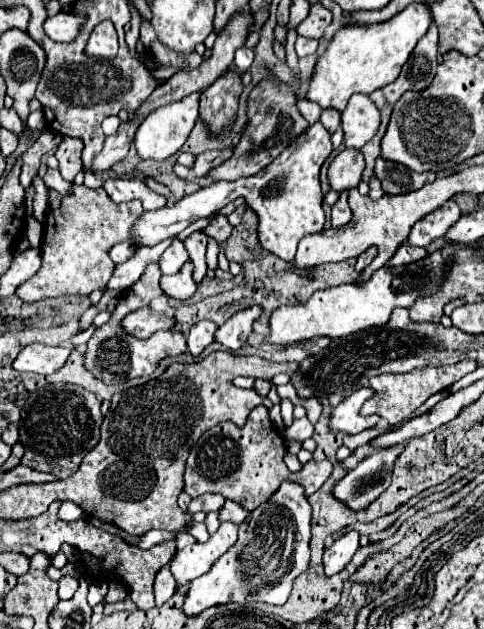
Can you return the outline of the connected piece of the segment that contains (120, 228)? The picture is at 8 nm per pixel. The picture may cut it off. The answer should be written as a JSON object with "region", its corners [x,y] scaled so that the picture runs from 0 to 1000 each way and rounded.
{"region":[[[153,294],[153,310],[103,304],[91,380],[83,393],[87,424],[33,459],[33,469],[45,469],[45,479],[70,482],[99,472],[186,469],[190,463],[219,456],[236,434],[236,421],[223,415],[223,396],[264,380],[264,358],[273,358],[293,335],[289,320],[236,323],[215,300]]]}

